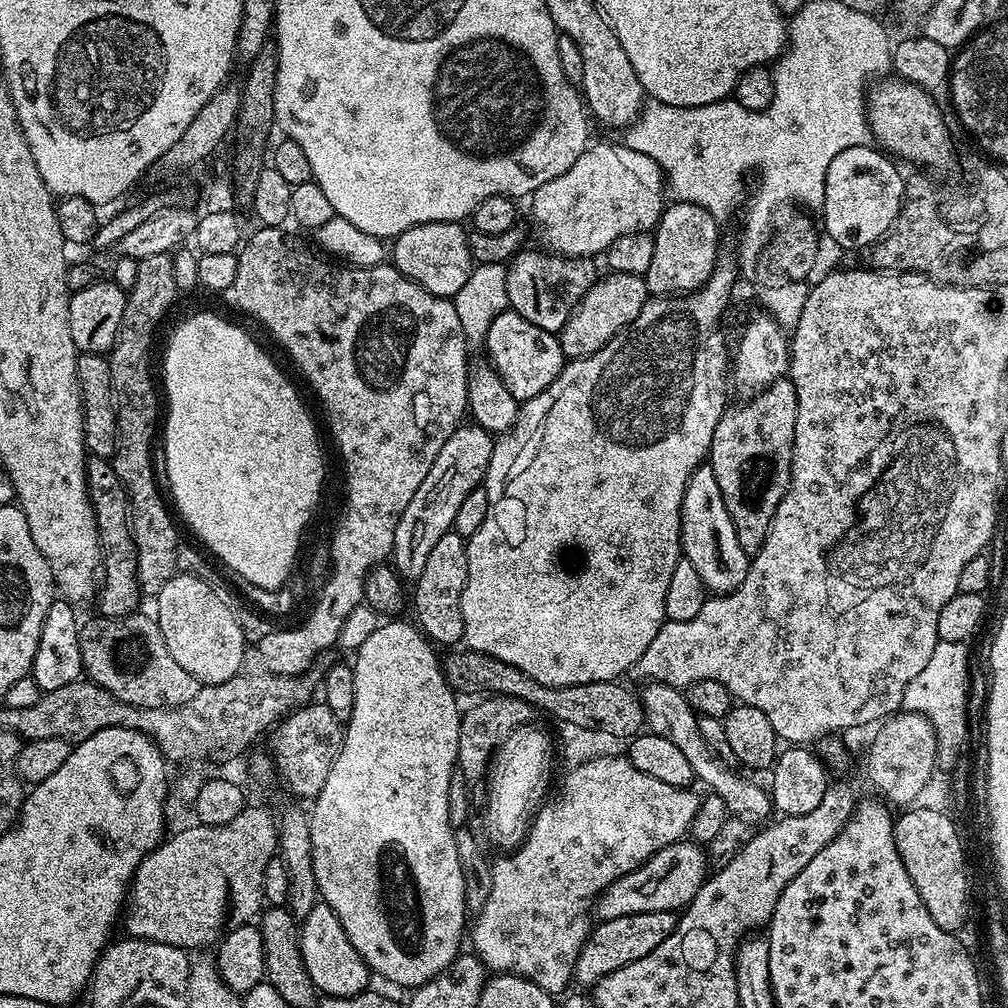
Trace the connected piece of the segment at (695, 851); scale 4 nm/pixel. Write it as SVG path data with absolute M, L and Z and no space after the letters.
M677 842L658 850L645 864L639 864L630 874L620 876L594 901L597 921L622 918L626 914L675 912L688 907L710 872L710 860L705 849L696 842Z

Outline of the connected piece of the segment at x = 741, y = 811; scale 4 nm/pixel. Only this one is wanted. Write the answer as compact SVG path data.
M657 680L645 683L643 686L645 688L639 689L638 695L641 704L644 705L646 724L651 732L655 736L661 736L667 738L670 742L674 742L674 746L678 746L678 750L682 750L682 754L686 754L686 759L690 762L690 767L694 769L697 781L701 785L704 783L708 787L709 793L722 798L726 802L731 815L749 822L764 819L764 821L767 821L774 812L771 795L765 789L763 792L754 781L739 776L732 769L732 766L729 766L709 746L706 738L702 738L702 730L698 730L698 716L690 703L689 697L681 689Z

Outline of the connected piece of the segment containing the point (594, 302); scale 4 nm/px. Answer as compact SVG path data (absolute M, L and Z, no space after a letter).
M609 271L608 276L601 275L594 286L580 300L578 307L566 326L558 333L560 345L568 360L581 360L606 346L628 325L638 318L642 306L650 298L643 276L622 276L619 272Z

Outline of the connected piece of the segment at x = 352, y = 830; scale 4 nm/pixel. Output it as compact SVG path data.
M392 618L387 622L381 623L378 628L370 634L370 638L362 643L362 646L354 652L354 663L352 669L354 670L354 710L350 714L350 718L346 722L346 727L343 729L343 740L341 742L341 750L337 754L337 758L333 763L333 768L330 770L326 777L325 788L314 797L313 808L310 808L310 842L312 843L312 860L313 872L316 879L316 890L319 899L323 903L330 906L330 910L334 910L334 914L338 918L338 922L342 922L342 930L346 930L346 938L350 938L350 944L354 946L354 950L358 950L358 954L368 963L369 969L373 973L376 972L384 980L389 980L392 984L397 984L400 988L408 988L407 990L415 990L426 982L430 982L436 976L440 975L452 965L452 961L457 956L461 955L462 948L460 948L460 939L465 939L466 926L464 930L464 916L466 917L466 909L464 906L464 879L462 878L462 866L458 862L458 846L456 845L457 833L452 827L450 822L450 814L448 813L448 791L450 790L450 778L453 772L457 771L457 756L459 754L459 728L460 719L462 715L462 708L456 705L458 700L457 693L452 691L451 686L446 682L444 677L444 670L442 667L441 657L436 657L437 649L434 647L431 640L420 631L415 623L403 624L403 619Z

